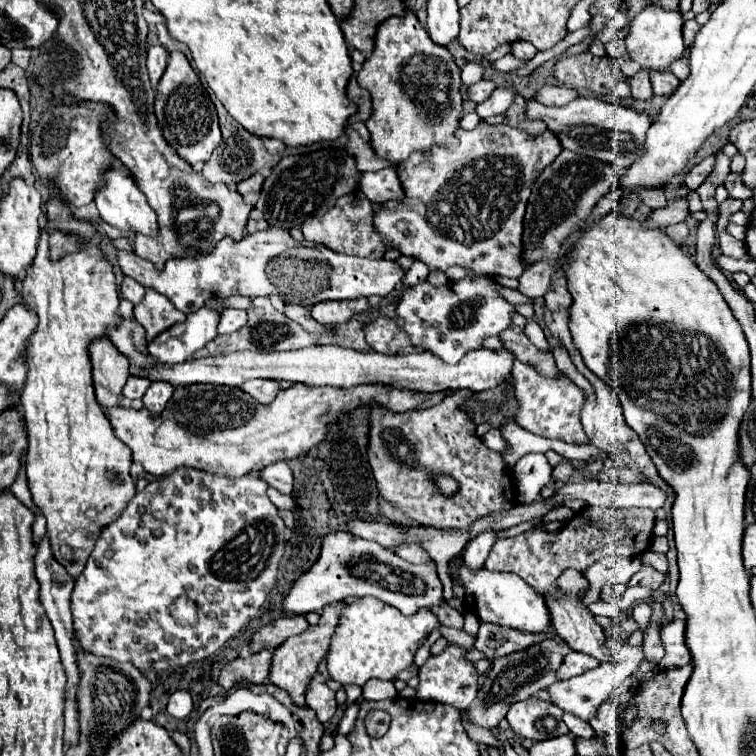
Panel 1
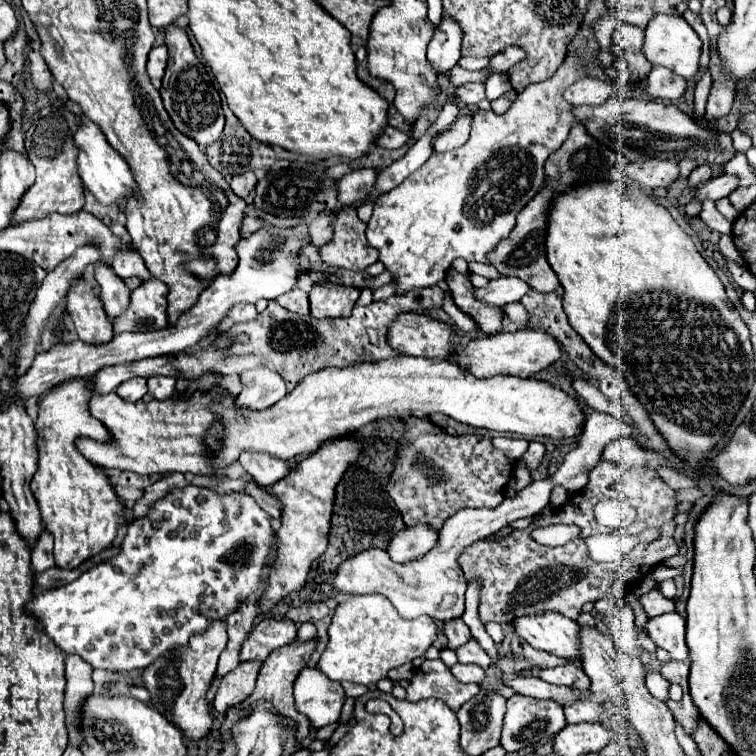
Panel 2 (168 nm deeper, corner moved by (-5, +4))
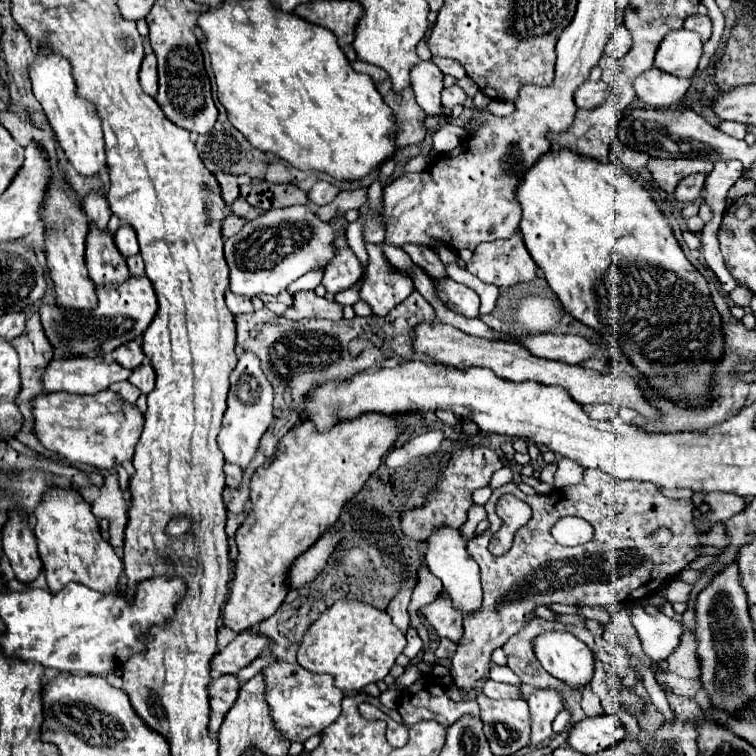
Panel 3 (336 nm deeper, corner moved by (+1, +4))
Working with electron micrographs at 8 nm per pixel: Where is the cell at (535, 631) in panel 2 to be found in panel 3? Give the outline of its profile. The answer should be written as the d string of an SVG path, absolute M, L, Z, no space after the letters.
M542 632L532 640L532 648L538 662L552 676L568 682L574 688L582 688L590 682L594 672L592 652L572 632Z

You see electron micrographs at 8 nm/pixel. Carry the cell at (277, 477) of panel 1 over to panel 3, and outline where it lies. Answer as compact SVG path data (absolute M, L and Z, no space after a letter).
M250 352L240 354L238 364L230 376L230 384L232 384L232 392L228 394L228 410L222 420L218 444L220 444L220 450L224 452L226 462L238 464L242 470L246 470L258 452L260 438L264 436L264 432L272 422L274 392L272 392L272 384L268 382L266 374L260 368L260 360Z

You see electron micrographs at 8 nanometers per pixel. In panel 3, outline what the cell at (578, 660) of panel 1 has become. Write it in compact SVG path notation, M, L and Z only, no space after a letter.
M534 688L528 696L532 708L532 744L540 744L552 736L552 722L560 710L564 710L564 698L558 690Z

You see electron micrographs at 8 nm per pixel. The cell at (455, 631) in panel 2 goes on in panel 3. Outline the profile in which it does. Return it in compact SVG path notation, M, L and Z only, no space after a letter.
M442 638L440 644L438 644L438 650L436 650L436 656L442 660L442 658L452 658L454 652L456 652L456 642L452 644L448 638Z

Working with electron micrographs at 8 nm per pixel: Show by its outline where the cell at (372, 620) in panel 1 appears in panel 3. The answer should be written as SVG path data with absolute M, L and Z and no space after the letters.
M354 598L338 600L306 632L298 650L298 664L316 674L332 674L340 690L360 690L370 682L384 680L406 644L406 634L392 624L384 610Z

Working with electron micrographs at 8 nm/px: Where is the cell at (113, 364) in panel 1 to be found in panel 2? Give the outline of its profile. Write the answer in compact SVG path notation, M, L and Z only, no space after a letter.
M84 276L72 282L66 294L66 312L82 342L104 344L112 340L112 322L98 300L98 288Z

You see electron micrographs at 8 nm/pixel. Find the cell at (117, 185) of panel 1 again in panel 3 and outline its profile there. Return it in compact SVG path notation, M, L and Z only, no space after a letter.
M40 50L34 60L34 66L30 70L32 92L34 92L36 100L42 104L42 110L48 116L48 122L50 122L52 130L56 132L58 144L62 146L68 162L84 178L94 178L102 170L108 168L104 140L102 140L102 128L100 128L100 120L94 110L94 104L80 100L76 96L76 84L72 80L70 70L72 68L66 58L62 58L58 54L50 54L48 50Z

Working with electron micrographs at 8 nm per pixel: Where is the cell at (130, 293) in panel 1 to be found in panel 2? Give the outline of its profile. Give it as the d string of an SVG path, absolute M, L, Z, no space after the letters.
M138 250L134 252L122 252L122 256L116 256L114 262L112 262L112 268L114 272L120 276L120 278L128 278L128 276L142 276L142 278L150 278L150 272L146 270L144 266L144 260L142 256L138 254Z

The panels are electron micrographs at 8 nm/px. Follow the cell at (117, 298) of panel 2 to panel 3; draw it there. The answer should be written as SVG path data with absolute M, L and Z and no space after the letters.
M90 228L86 240L86 268L90 280L96 286L120 286L130 276L126 260L120 256L120 252L116 252L112 234L108 230L100 232L96 228Z

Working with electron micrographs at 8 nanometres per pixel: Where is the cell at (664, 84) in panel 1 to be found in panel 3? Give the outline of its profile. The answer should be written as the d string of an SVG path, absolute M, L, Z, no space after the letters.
M650 68L634 80L636 96L650 108L670 108L684 98L692 80L676 78L658 68Z

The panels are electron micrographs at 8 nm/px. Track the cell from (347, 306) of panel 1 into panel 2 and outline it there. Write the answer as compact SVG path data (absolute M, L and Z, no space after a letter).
M314 284L308 294L310 316L314 316L314 318L350 316L358 296L360 296L360 288L334 286L334 284Z

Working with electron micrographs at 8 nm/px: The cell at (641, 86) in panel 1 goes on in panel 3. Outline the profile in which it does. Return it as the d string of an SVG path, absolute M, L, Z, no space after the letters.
M620 24L620 26L616 28L616 32L612 34L612 38L608 40L604 52L606 52L610 58L620 60L622 56L626 56L626 54L630 52L630 48L632 48L632 36L630 36L630 32Z

